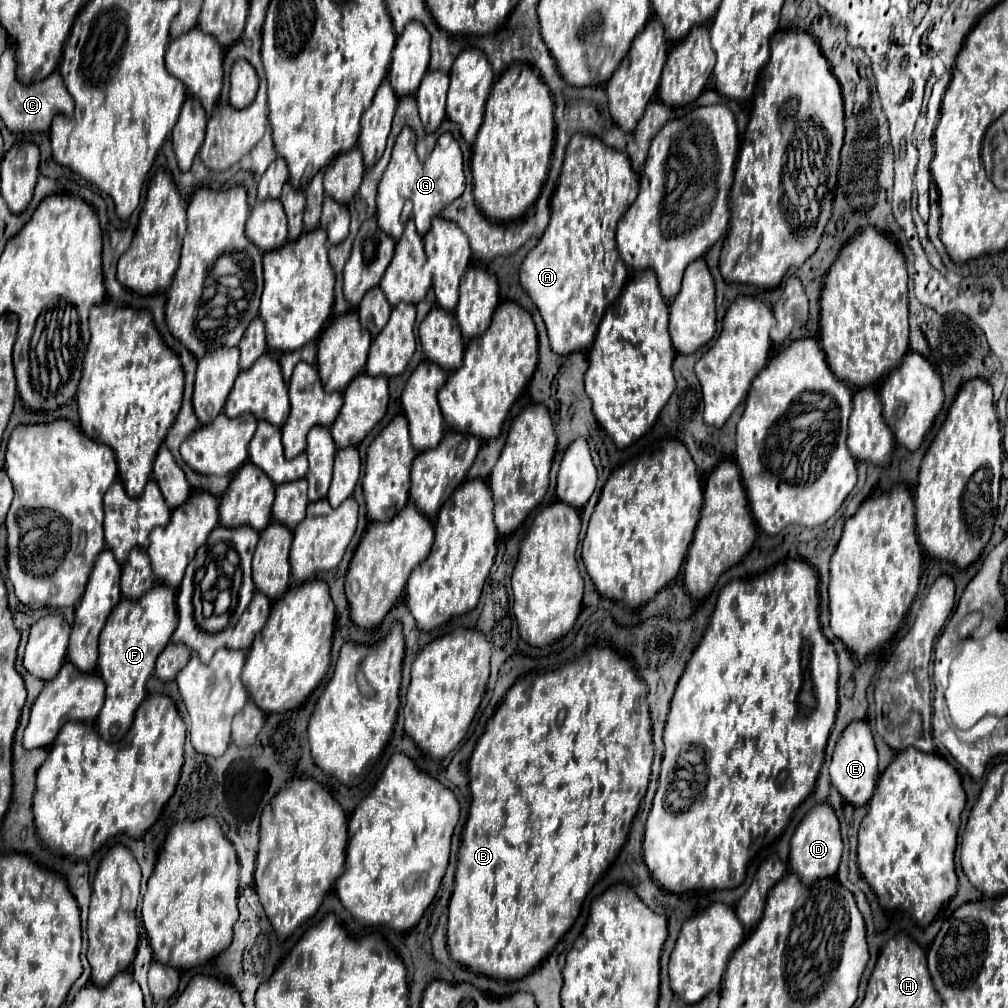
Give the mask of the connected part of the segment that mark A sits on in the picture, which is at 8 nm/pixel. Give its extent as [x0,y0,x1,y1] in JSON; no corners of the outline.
[521,133,639,353]

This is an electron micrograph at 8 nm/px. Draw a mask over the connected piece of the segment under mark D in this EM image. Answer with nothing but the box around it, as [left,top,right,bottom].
[789,803,843,883]

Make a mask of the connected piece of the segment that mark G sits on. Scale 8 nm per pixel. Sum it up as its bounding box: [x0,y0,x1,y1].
[377,127,465,239]

